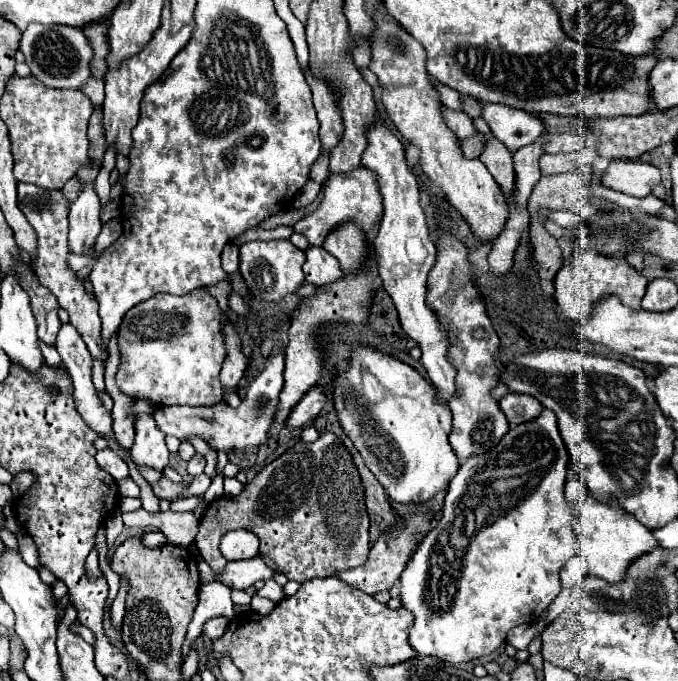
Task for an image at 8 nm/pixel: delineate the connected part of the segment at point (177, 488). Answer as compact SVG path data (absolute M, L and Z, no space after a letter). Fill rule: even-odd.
M162 475L162 479L158 481L158 483L154 483L154 485L150 485L152 487L152 491L154 491L154 495L158 497L158 499L174 499L176 495L180 495L184 489L186 489L186 485L184 483L172 483L168 477L164 477Z

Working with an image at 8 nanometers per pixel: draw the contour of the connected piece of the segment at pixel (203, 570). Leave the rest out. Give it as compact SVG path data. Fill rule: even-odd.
M200 557L197 558L197 567L202 584L218 581L230 589L248 589L256 581L268 581L274 577L274 569L270 569L262 561L262 557L254 557L248 561L228 561L220 574L214 574Z

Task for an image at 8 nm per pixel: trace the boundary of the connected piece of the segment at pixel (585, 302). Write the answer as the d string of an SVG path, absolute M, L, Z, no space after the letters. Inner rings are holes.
M576 253L570 257L570 263L558 271L554 279L556 289L554 299L564 317L572 319L574 323L588 323L588 315L592 315L594 303L608 295L620 297L620 301L624 301L626 307L640 309L646 285L648 285L646 277L636 269L632 269L626 259L610 259L598 253Z

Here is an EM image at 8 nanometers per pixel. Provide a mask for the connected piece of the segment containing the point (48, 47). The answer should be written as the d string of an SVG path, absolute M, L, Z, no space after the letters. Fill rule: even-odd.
M30 23L22 31L20 51L24 53L26 65L30 67L32 75L36 75L48 87L78 89L90 79L88 63L92 59L92 47L78 27L48 27L42 23Z

